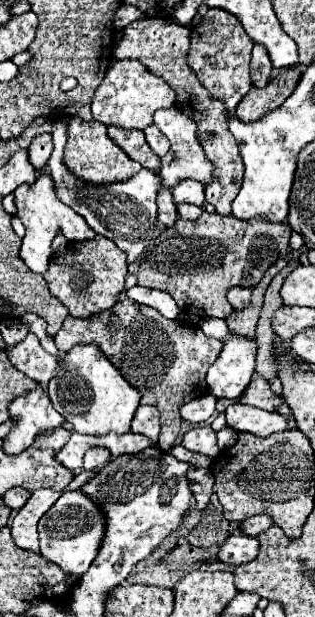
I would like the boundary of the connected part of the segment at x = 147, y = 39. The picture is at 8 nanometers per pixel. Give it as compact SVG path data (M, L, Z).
M141 18L131 22L125 28L125 36L115 48L115 58L137 58L141 60L151 72L167 80L177 92L177 108L197 120L201 130L203 148L207 150L207 158L215 164L215 180L205 186L205 200L215 206L217 214L231 214L231 202L239 194L241 180L243 180L243 160L239 156L237 144L233 134L227 128L229 112L223 108L219 100L213 100L207 90L203 90L197 76L187 66L187 52L189 52L189 28L167 22L163 18Z

